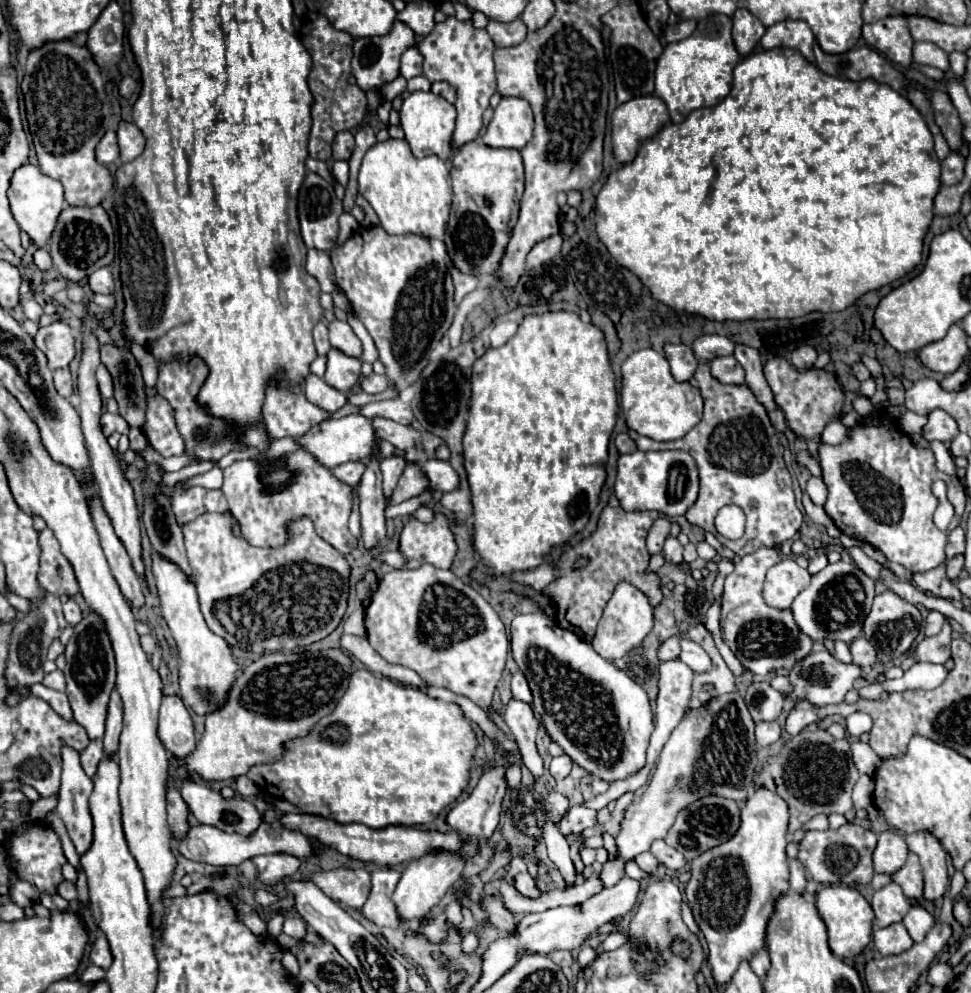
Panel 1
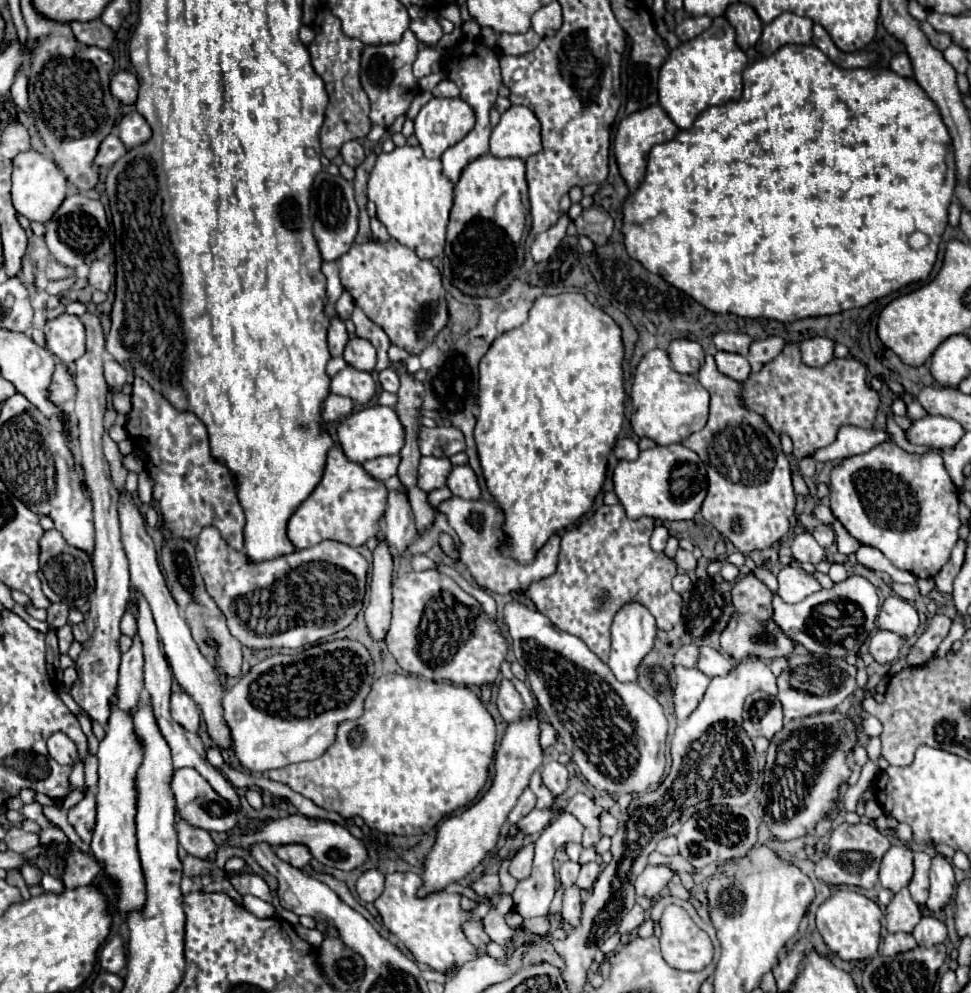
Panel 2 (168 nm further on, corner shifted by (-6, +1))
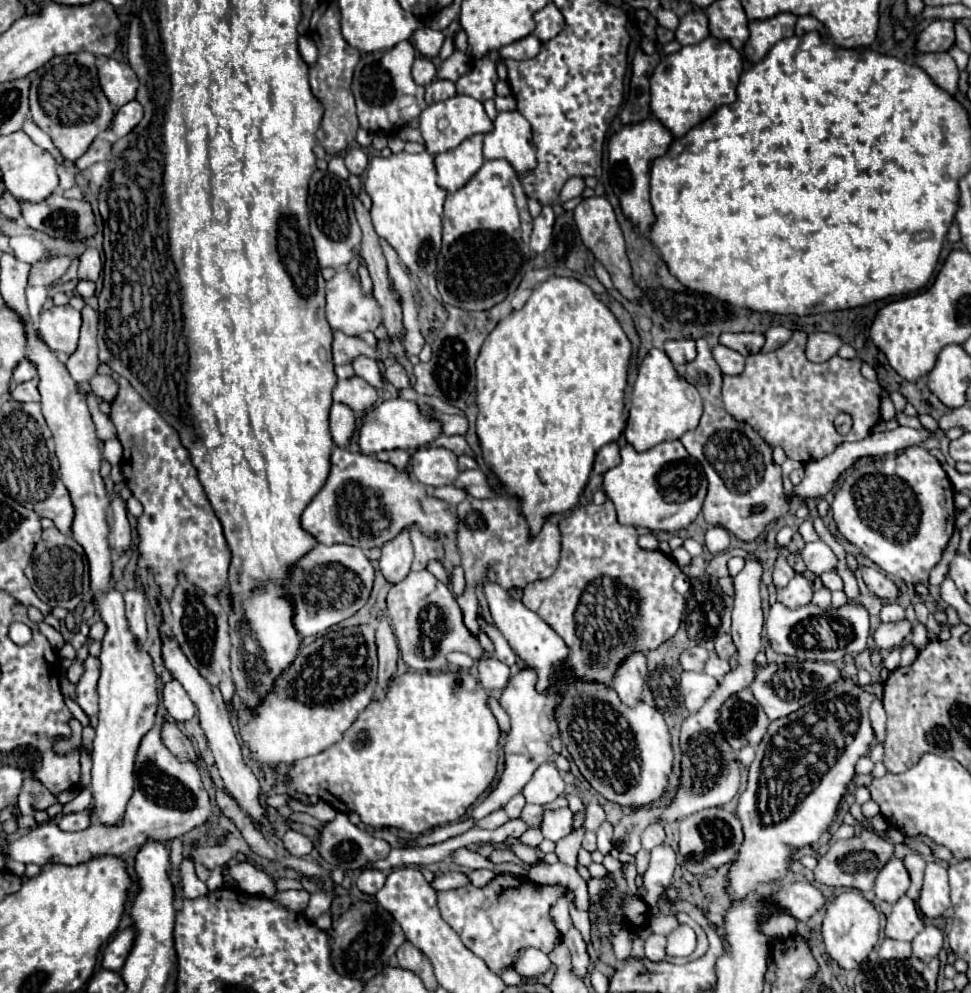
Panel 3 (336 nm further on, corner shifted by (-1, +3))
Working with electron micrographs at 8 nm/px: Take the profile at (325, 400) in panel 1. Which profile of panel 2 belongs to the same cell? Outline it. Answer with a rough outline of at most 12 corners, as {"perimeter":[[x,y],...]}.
{"perimeter":[[330,394],[322,404],[322,418],[336,424],[352,414],[354,402]]}

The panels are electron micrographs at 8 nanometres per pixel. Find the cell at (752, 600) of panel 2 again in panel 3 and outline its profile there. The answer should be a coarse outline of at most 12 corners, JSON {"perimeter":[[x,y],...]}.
{"perimeter":[[731,634],[715,638],[715,652],[729,660],[735,654]]}

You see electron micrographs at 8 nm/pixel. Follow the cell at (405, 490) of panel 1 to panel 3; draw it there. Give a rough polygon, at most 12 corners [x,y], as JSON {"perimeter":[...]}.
{"perimeter":[[445,448],[413,454],[423,486],[447,486],[459,474],[457,456]]}

